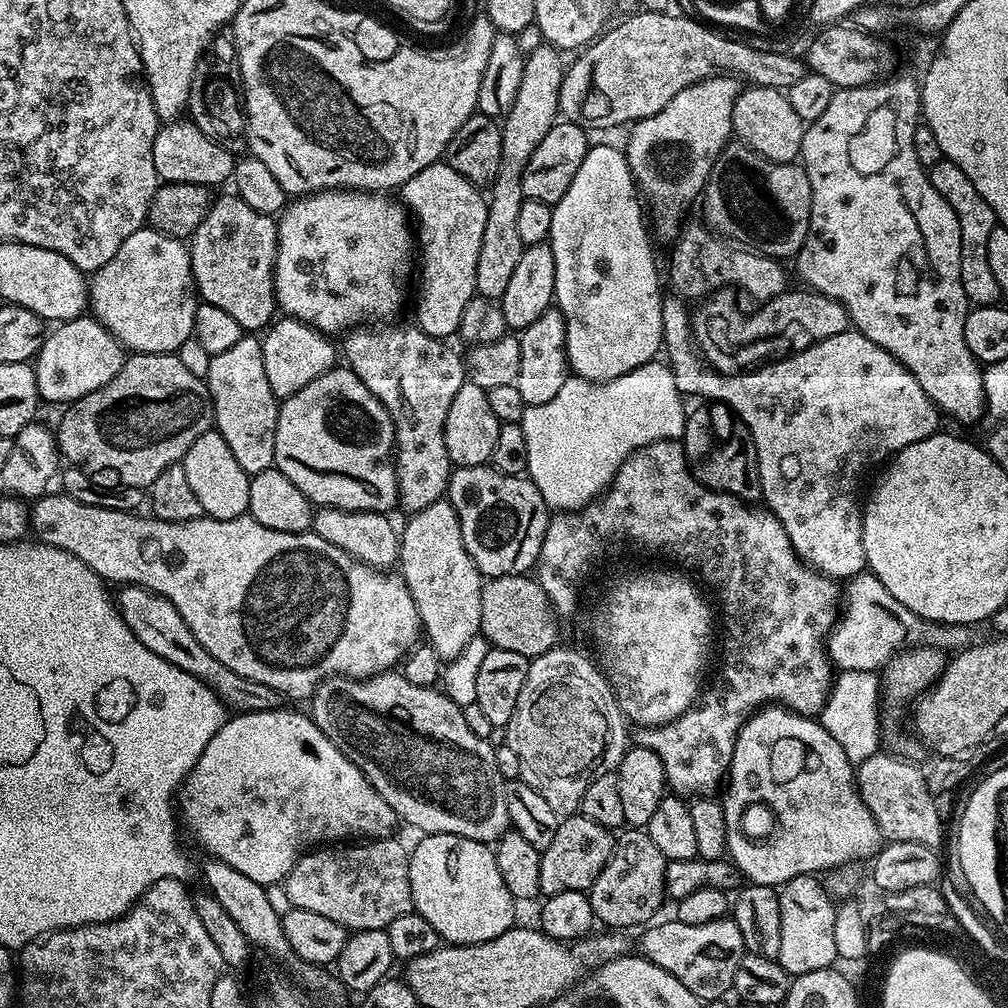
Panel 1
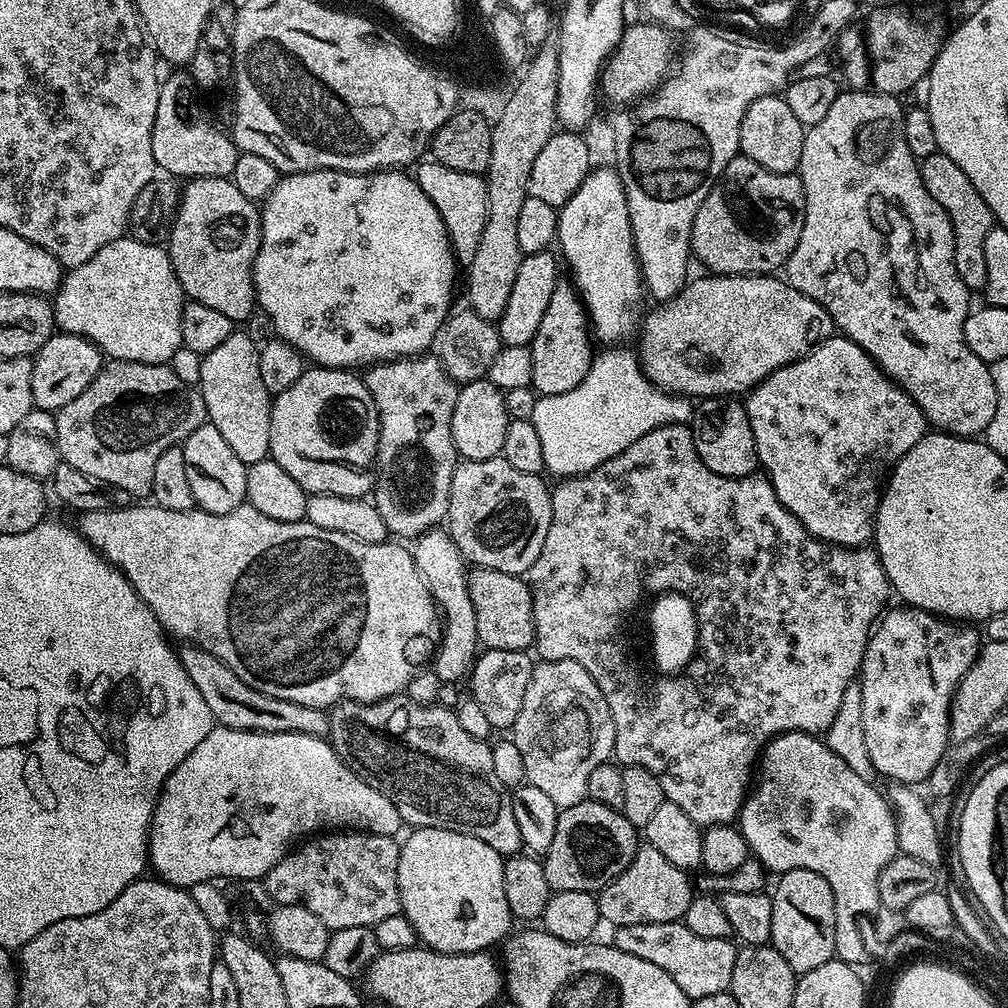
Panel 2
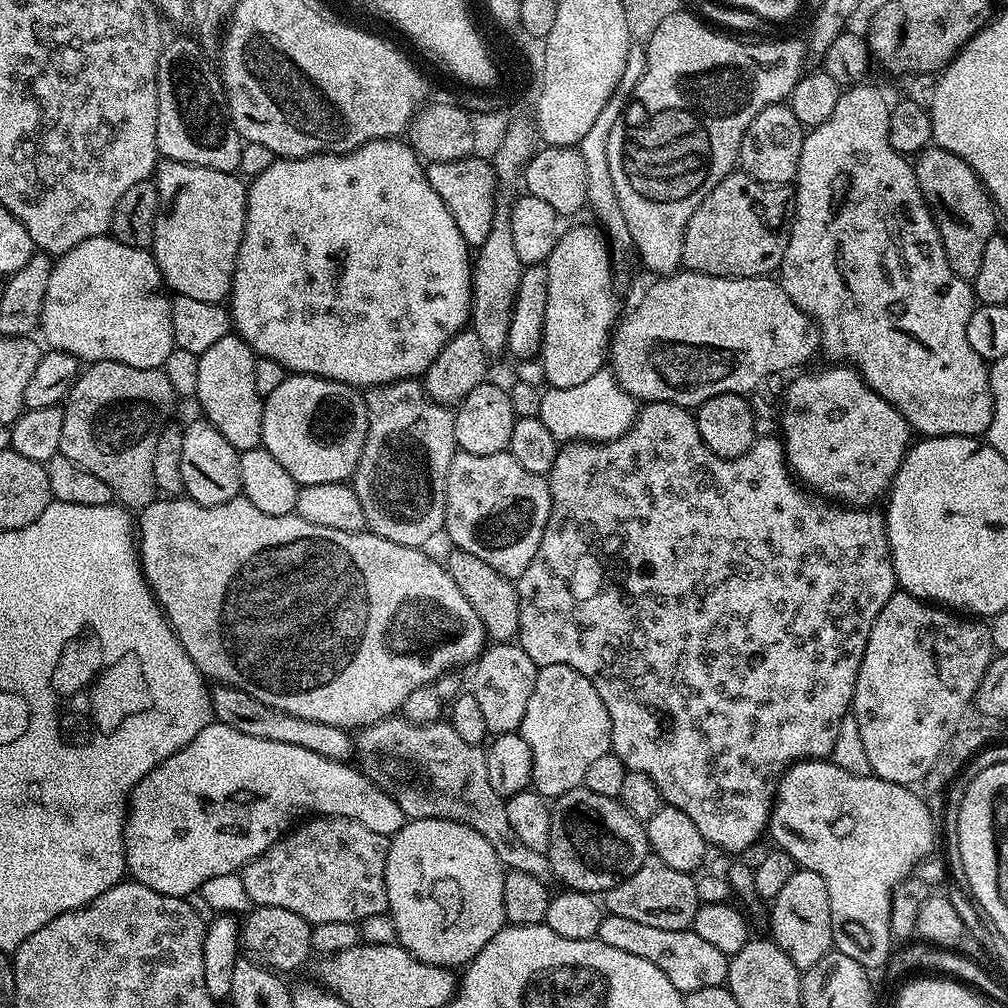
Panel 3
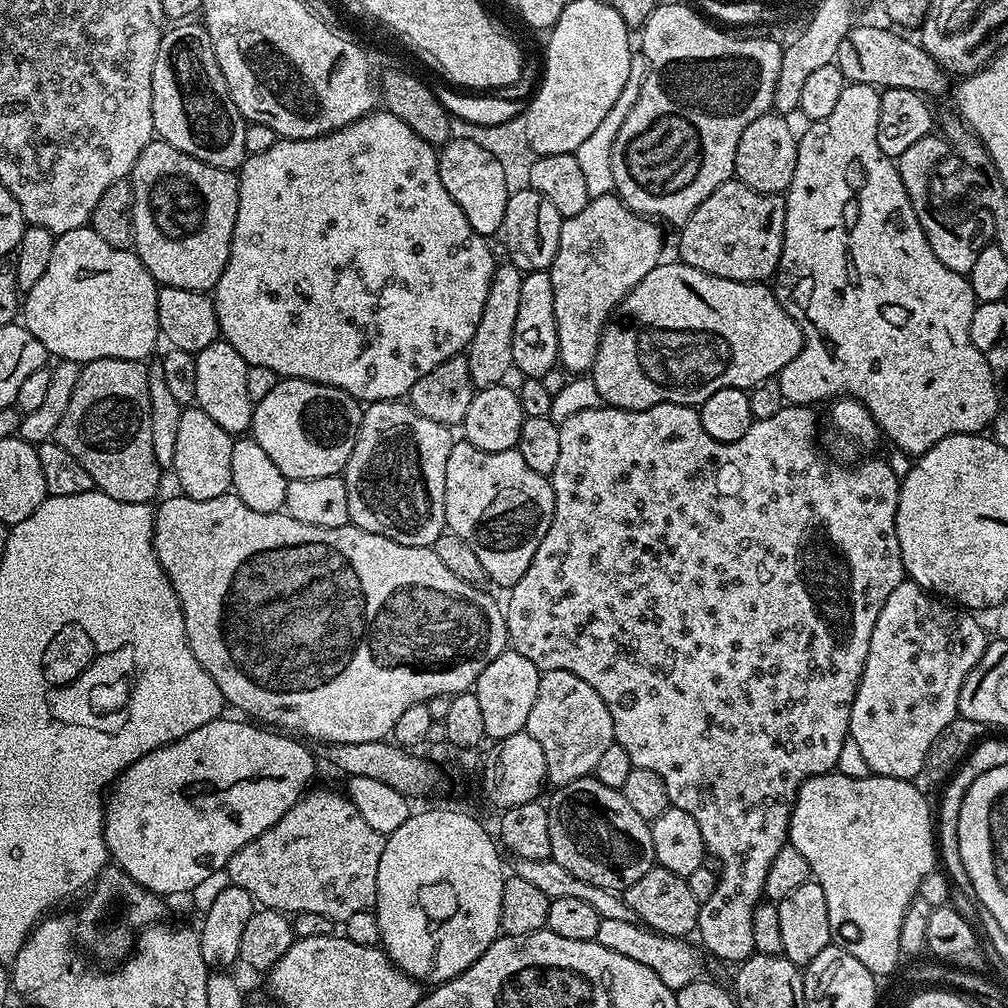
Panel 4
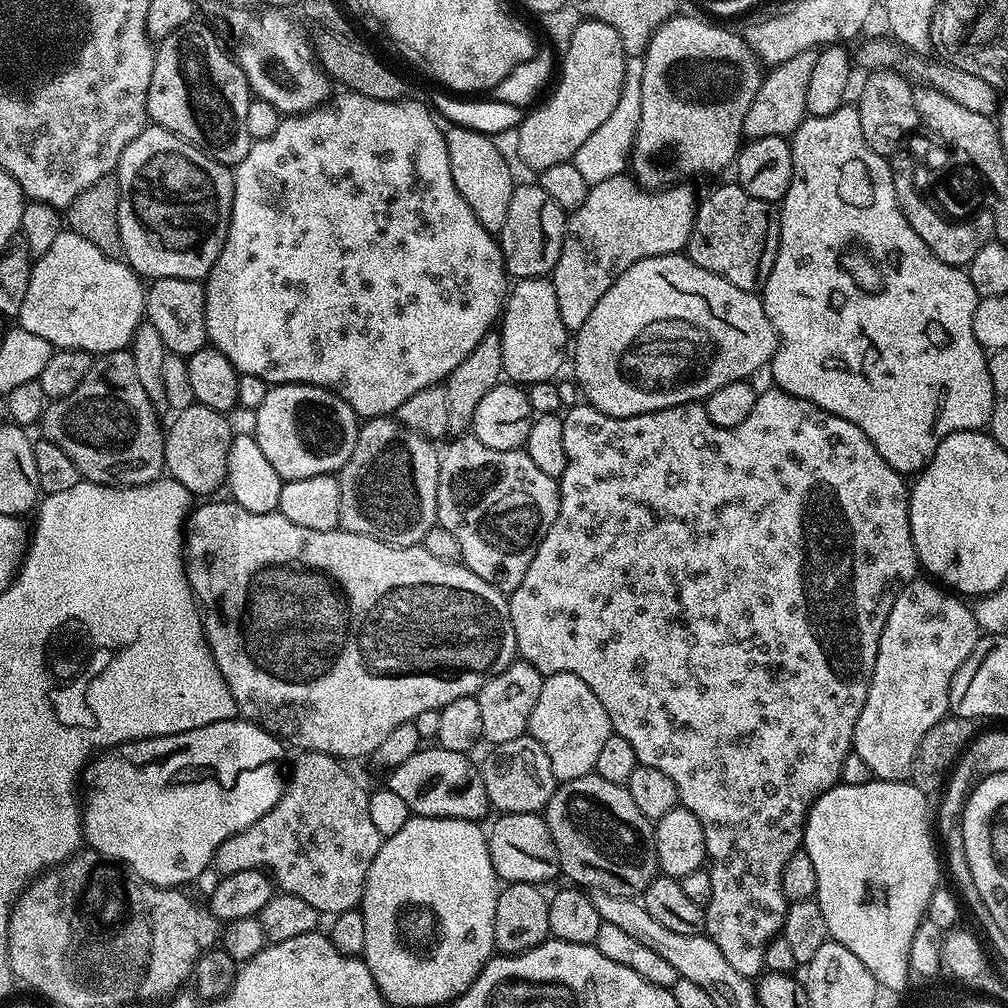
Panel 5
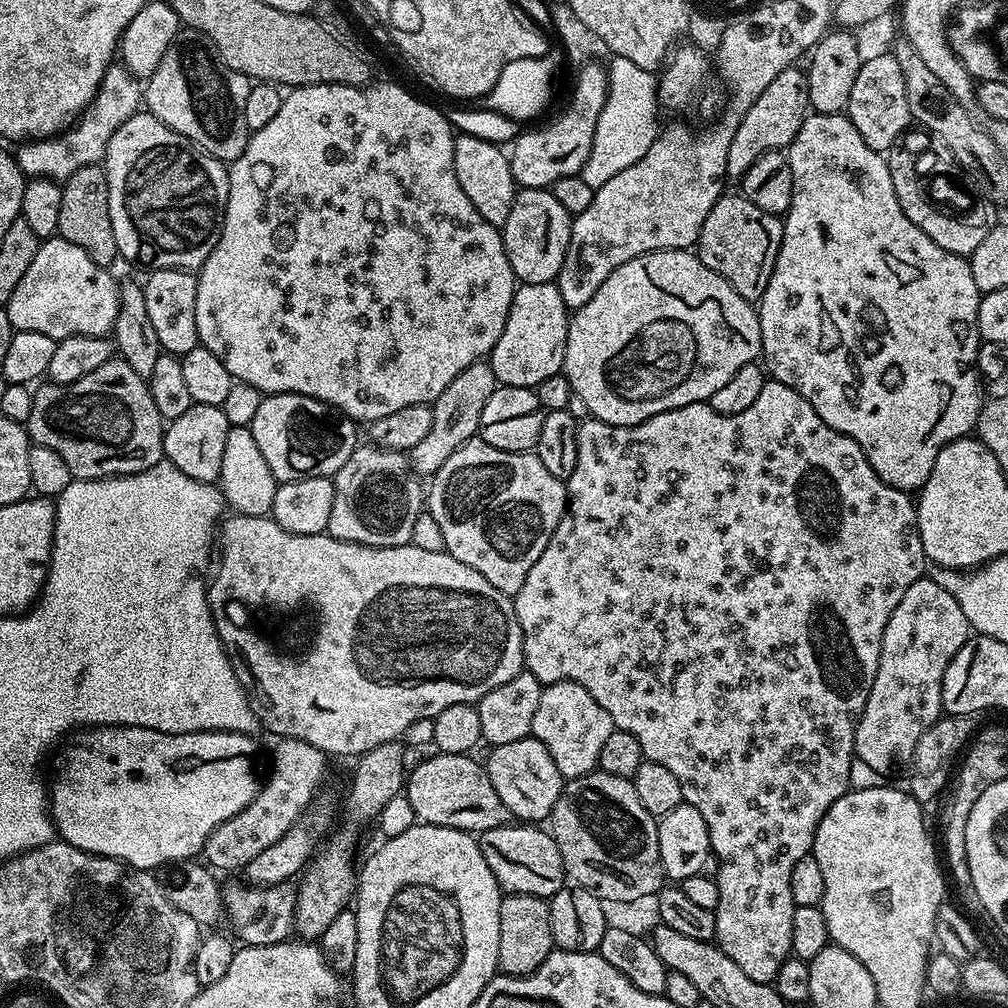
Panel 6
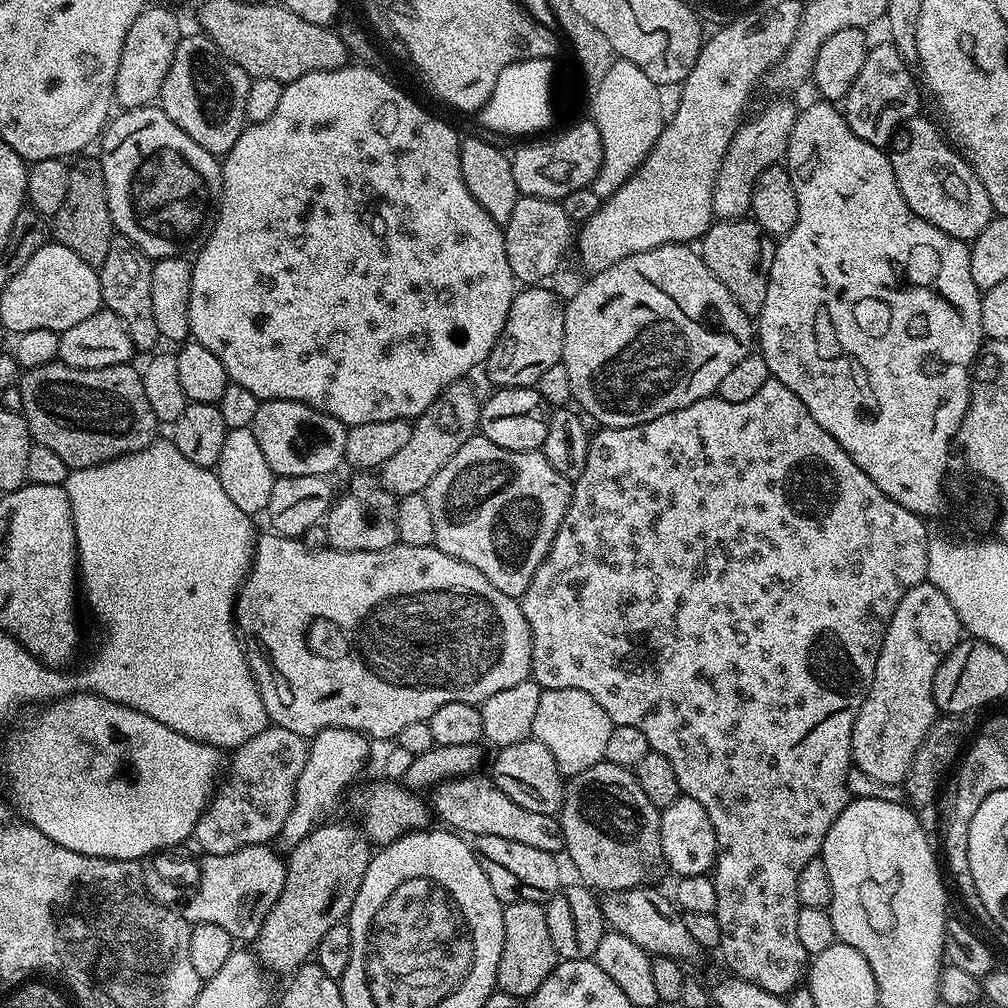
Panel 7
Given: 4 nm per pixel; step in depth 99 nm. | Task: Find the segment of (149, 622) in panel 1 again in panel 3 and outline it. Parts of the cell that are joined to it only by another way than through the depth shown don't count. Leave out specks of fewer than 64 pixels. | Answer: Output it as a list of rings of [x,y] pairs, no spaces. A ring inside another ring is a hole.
[[[217,683],[210,695],[213,717],[219,723],[230,726],[230,730],[250,734],[250,738],[266,738],[270,742],[286,742],[286,746],[302,746],[302,750],[322,754],[322,758],[345,762],[353,759],[354,740],[343,728],[326,726],[326,722],[310,722],[310,718],[298,718],[294,714],[274,710],[274,706],[266,706],[266,702],[258,702],[258,698],[250,698],[250,694],[232,688],[229,684]]]

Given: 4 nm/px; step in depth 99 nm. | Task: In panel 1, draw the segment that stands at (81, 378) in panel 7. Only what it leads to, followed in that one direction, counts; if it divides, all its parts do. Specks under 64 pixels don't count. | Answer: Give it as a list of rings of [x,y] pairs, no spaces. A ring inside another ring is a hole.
[[[138,352],[129,355],[125,359],[122,370],[118,370],[118,374],[114,374],[114,378],[110,378],[110,382],[106,382],[106,386],[102,386],[102,390],[94,390],[94,394],[86,394],[80,400],[73,400],[71,404],[63,409],[63,412],[64,417],[61,418],[60,425],[55,425],[54,435],[61,457],[71,467],[82,469],[86,474],[90,474],[90,478],[94,478],[94,482],[98,482],[102,486],[110,486],[111,488],[143,488],[145,490],[152,485],[154,478],[158,478],[158,474],[162,474],[162,470],[166,470],[166,466],[181,463],[186,450],[190,450],[190,446],[194,446],[194,442],[198,438],[202,438],[202,434],[213,431],[216,418],[214,406],[212,405],[212,395],[207,383],[201,377],[190,374],[190,370],[186,370],[186,366],[182,366],[179,355],[171,352],[163,352],[162,354]]]

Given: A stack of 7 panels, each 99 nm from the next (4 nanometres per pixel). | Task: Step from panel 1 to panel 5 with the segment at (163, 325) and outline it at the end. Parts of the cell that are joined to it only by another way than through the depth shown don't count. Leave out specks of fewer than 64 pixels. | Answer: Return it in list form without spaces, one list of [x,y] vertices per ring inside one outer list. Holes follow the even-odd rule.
[[[62,230],[57,240],[46,250],[46,254],[35,257],[30,286],[26,286],[26,298],[18,317],[19,327],[46,338],[53,349],[78,348],[82,352],[103,354],[122,352],[131,345],[134,334],[145,319],[144,297],[146,284],[141,277],[123,259],[111,260],[94,242],[86,242],[82,234],[71,230]]]

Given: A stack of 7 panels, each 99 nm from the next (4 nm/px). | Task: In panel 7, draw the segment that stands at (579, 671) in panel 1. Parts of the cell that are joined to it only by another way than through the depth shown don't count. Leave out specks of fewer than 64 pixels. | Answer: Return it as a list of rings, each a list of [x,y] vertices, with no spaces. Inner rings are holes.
[[[545,688],[538,698],[531,739],[542,742],[542,746],[550,750],[561,776],[571,778],[604,760],[606,741],[610,739],[613,726],[610,714],[606,714],[606,710],[583,690]]]

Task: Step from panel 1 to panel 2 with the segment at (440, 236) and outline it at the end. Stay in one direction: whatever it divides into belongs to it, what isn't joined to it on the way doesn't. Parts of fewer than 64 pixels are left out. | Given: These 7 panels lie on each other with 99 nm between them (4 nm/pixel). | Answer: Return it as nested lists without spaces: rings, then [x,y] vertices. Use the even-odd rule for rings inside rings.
[[[431,158],[421,159],[415,165],[414,175],[426,198],[438,206],[438,214],[446,226],[457,261],[464,266],[474,262],[474,254],[478,251],[482,230],[486,230],[488,217],[488,186],[485,177],[462,170],[450,170],[450,166],[442,166]]]

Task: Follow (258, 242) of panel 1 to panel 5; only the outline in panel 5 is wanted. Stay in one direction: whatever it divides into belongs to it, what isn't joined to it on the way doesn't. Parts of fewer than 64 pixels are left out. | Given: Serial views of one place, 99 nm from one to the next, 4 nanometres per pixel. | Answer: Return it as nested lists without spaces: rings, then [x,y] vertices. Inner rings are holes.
[[[146,126],[122,150],[115,173],[120,187],[118,230],[122,234],[123,259],[141,278],[149,281],[162,278],[208,279],[210,270],[226,242],[234,202],[234,172],[229,165],[219,164],[201,148],[186,142],[165,128]]]

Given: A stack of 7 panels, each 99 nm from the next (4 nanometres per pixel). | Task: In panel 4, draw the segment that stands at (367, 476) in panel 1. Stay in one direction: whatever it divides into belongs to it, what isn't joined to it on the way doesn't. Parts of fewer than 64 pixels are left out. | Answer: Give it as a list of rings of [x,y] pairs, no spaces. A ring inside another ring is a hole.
[[[277,379],[274,390],[262,398],[262,402],[254,405],[252,410],[251,439],[266,450],[270,462],[282,470],[287,480],[298,478],[326,478],[341,475],[350,458],[350,450],[354,450],[354,442],[358,438],[360,425],[361,401],[350,394],[338,390],[329,384],[319,384],[309,380]]]

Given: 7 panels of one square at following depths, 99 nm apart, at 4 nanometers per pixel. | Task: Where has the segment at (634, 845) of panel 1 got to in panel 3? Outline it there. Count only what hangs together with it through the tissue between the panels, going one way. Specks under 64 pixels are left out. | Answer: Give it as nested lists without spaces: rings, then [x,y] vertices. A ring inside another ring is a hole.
[[[651,854],[634,874],[630,874],[630,878],[603,893],[602,904],[607,915],[631,918],[633,922],[643,922],[657,930],[691,929],[694,914],[698,914],[701,906],[695,879],[687,872],[674,870],[674,866],[666,866],[662,858]]]

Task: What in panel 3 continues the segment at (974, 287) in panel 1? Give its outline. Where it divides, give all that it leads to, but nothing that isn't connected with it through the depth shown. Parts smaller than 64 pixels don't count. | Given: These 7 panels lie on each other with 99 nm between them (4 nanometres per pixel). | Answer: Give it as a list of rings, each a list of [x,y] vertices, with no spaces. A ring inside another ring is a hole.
[[[929,146],[915,157],[914,167],[922,198],[936,220],[936,229],[942,238],[950,270],[966,281],[975,281],[978,266],[982,266],[986,242],[990,242],[990,238],[998,232],[998,213],[992,197],[974,175],[972,167],[950,150]]]

